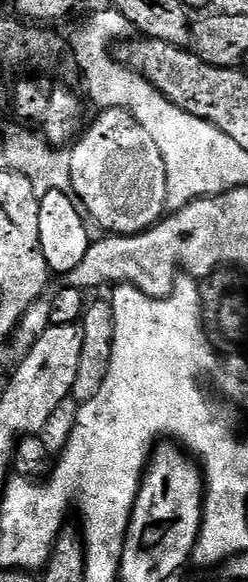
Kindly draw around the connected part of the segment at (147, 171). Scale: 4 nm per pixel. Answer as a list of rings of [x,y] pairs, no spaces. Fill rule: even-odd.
[[[101,109],[96,119],[75,139],[72,155],[67,155],[72,181],[71,193],[86,211],[87,217],[99,224],[101,231],[116,236],[141,234],[165,217],[166,164],[158,144],[129,110]]]

